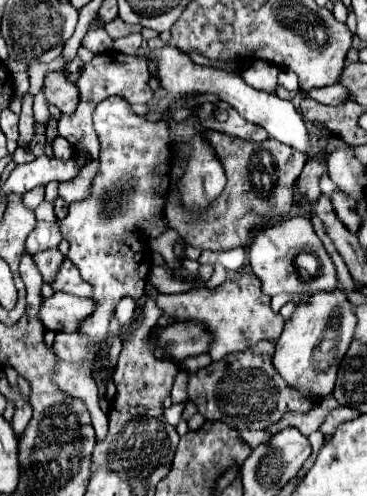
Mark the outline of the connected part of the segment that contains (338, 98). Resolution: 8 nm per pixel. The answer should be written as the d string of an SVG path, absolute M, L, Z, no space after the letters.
M331 84L327 88L315 88L311 92L305 92L305 96L319 104L341 104L347 100L347 90L341 84Z

